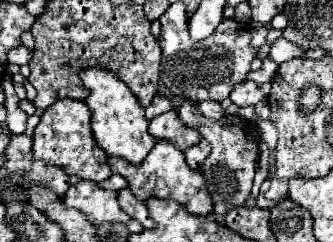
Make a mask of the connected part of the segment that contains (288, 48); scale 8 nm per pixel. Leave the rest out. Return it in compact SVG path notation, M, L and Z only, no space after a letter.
M280 37L280 39L276 39L276 41L272 43L270 59L280 65L280 63L284 63L284 61L288 61L288 59L294 59L294 57L300 57L300 55L304 55L304 53L306 53L306 51L304 51L302 47L298 47L298 45L290 43L288 39Z

